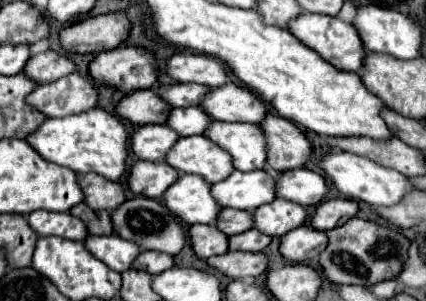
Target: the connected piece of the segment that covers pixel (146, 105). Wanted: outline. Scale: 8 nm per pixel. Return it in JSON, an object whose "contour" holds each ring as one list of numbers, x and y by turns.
{"contour":[[135,90,117,104,117,114,137,126,165,124,173,108,153,90]]}

